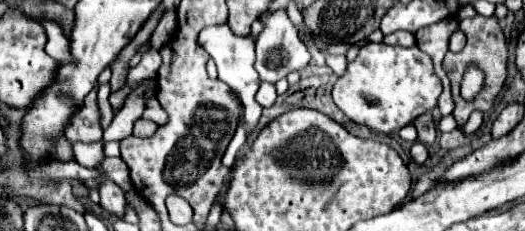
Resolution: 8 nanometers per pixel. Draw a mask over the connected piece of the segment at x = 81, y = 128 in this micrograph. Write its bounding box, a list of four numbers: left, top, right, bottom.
[65,87,103,143]

